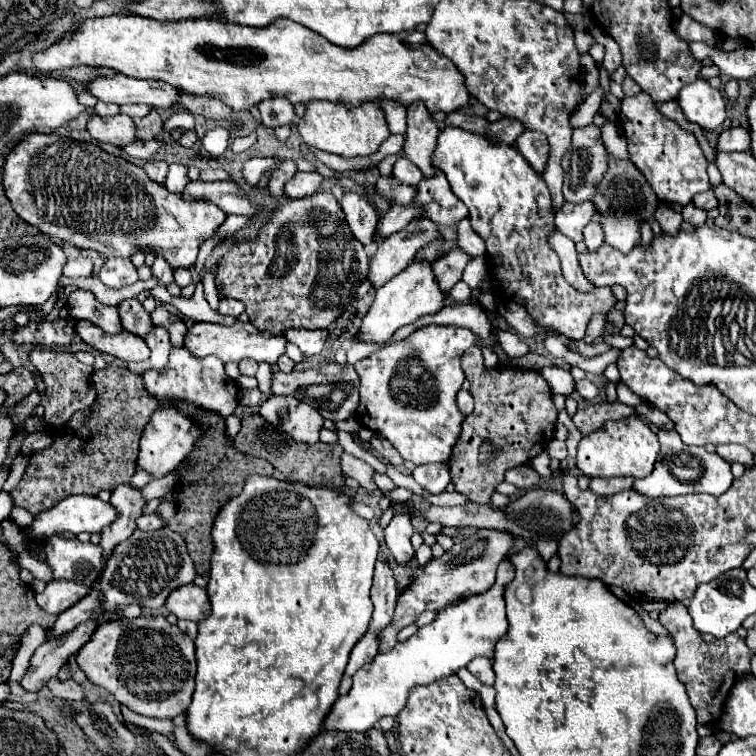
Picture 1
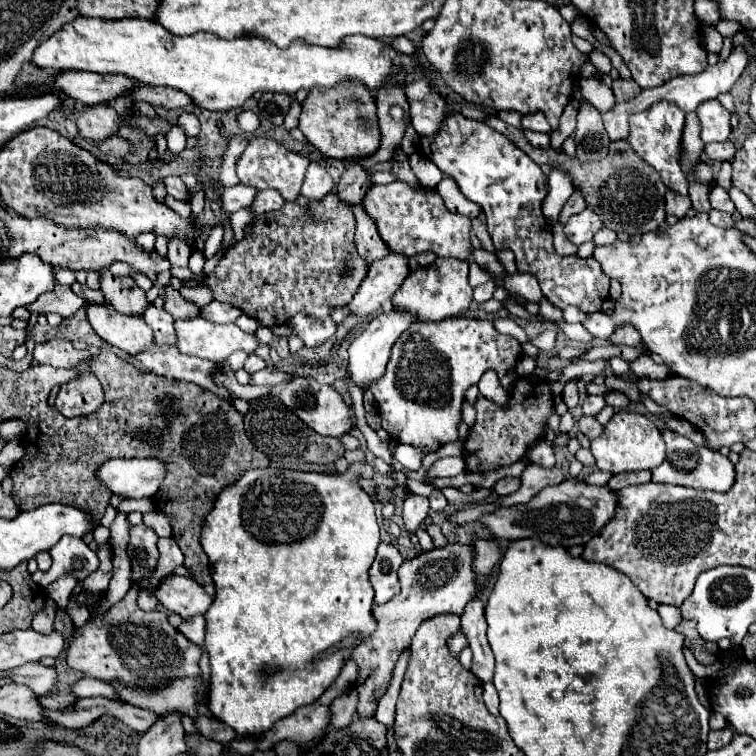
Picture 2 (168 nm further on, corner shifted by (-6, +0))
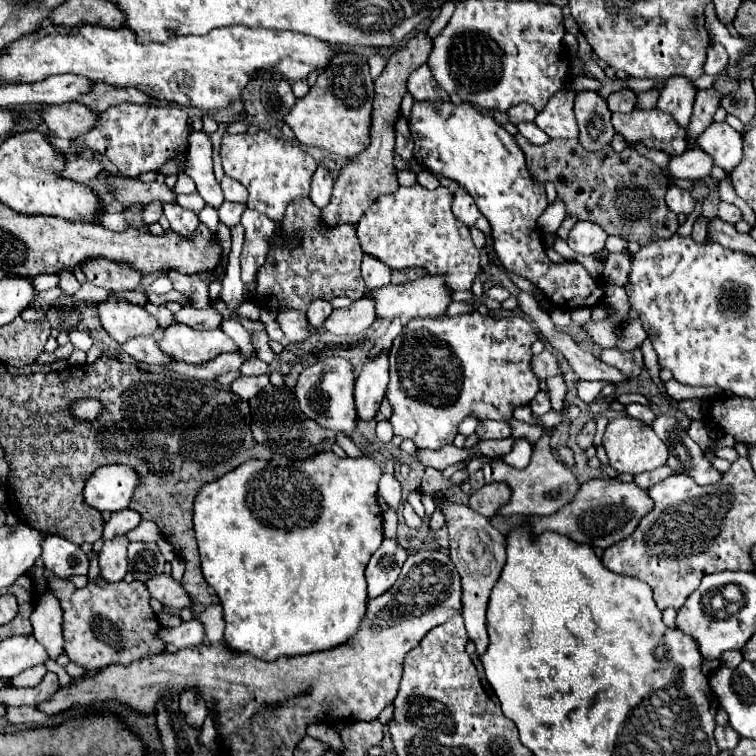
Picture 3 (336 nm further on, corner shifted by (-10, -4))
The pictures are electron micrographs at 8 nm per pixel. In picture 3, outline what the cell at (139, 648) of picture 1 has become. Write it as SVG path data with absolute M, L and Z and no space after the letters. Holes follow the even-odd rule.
M47 574L47 590L57 596L63 608L63 640L65 640L65 654L71 658L71 662L87 668L87 670L101 670L111 664L131 664L133 660L141 660L151 654L159 654L165 650L165 644L159 640L161 624L157 622L155 612L149 606L149 592L143 588L145 584L135 582L107 582L101 576L87 582L85 588L77 588L67 578L57 578L53 574Z

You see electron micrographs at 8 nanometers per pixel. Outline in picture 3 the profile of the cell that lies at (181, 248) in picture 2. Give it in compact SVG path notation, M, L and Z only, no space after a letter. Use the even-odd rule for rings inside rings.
M171 202L171 204L163 204L163 210L165 210L165 216L171 224L171 230L175 230L177 234L193 234L195 228L199 226L199 218L195 212L191 210L185 210L181 208L177 202Z

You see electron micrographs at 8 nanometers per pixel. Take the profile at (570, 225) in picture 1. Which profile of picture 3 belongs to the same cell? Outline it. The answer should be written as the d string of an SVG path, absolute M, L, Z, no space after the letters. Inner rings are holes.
M577 222L569 232L567 244L577 254L597 254L605 250L605 240L607 232L603 232L603 228L599 228L597 224Z

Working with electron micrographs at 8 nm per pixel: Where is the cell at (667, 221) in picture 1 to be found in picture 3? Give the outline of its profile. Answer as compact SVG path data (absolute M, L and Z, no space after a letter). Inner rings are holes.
M675 184L669 186L667 196L665 196L665 202L667 202L667 206L669 206L675 214L691 214L691 210L693 210L693 206L695 206L695 200L693 200L691 192L681 190L681 188L675 186Z

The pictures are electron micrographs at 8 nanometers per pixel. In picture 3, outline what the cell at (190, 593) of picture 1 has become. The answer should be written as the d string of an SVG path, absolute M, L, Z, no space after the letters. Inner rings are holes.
M159 574L153 576L153 580L145 582L151 598L159 600L163 606L173 608L173 610L183 610L183 608L191 608L191 600L185 594L183 586L179 582L175 582L171 576L167 574Z

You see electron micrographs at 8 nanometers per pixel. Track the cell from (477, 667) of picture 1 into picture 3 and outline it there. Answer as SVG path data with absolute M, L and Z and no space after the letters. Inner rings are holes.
M443 494L435 496L433 502L435 502L437 510L441 510L445 516L445 524L447 524L447 532L449 532L449 556L461 576L461 590L463 590L463 596L461 596L463 612L461 614L465 618L469 638L475 640L477 654L481 656L487 650L485 612L487 612L489 594L505 566L505 536L499 530L495 530L485 516L473 512L469 506L449 502Z

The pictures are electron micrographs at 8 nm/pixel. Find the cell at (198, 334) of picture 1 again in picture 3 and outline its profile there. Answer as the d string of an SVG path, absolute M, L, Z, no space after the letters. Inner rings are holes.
M177 322L163 330L163 338L157 342L157 346L173 360L183 360L189 364L201 364L223 352L237 350L237 344L219 328L193 330Z

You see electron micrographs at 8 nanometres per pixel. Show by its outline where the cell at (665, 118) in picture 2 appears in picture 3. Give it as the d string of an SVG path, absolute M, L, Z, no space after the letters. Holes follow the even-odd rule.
M671 76L671 80L665 80L663 84L657 108L669 112L679 126L687 126L693 114L695 94L697 88L691 80L683 80L683 76Z

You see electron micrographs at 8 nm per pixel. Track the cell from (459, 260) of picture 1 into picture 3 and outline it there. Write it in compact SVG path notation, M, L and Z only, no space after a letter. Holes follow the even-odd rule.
M429 274L415 280L415 282L407 282L407 284L401 284L401 286L387 284L387 286L377 288L377 290L367 290L363 296L371 298L379 318L385 318L385 320L397 318L397 320L401 320L403 326L413 318L427 318L427 316L439 318L439 316L445 314L445 308L451 302L451 298L449 298L451 292L445 288L443 276L429 276Z

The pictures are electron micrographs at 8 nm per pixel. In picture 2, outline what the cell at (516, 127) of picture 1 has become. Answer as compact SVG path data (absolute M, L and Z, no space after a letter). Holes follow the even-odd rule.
M541 112L535 114L527 114L521 118L521 128L523 130L533 130L533 132L551 132L545 116Z

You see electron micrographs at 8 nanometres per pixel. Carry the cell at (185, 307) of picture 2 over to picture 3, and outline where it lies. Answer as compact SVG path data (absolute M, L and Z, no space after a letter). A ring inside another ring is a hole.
M167 272L173 288L185 292L195 308L209 308L209 282L201 280L199 276L183 276L181 272Z

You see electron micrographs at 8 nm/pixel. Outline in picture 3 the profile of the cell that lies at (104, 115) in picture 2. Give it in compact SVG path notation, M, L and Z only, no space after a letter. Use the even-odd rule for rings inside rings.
M83 104L45 106L41 118L43 118L43 122L47 124L47 128L53 136L69 138L69 140L75 140L75 138L83 136L97 122L97 114L91 112Z

